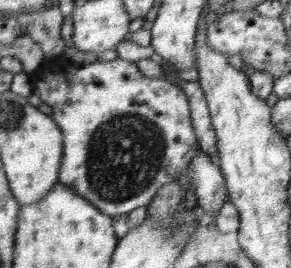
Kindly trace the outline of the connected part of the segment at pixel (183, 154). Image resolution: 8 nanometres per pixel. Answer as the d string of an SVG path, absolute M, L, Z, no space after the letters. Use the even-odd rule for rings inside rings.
M119 57L112 61L78 65L77 69L67 65L61 71L45 71L43 77L47 77L47 85L38 85L37 88L43 103L53 110L50 117L63 133L58 181L73 188L73 192L112 218L147 206L163 185L183 173L198 150L188 100L181 85L172 78L172 71L177 69L169 61L163 61L161 67L166 73L165 79L147 77L139 71L136 62Z

